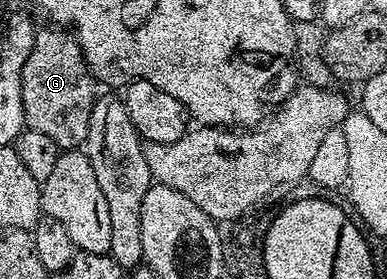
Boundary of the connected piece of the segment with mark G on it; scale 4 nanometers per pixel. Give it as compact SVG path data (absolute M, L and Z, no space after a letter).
M62 27L39 28L22 72L22 106L25 128L52 138L59 150L82 149L86 144L96 82L90 74L78 38Z

